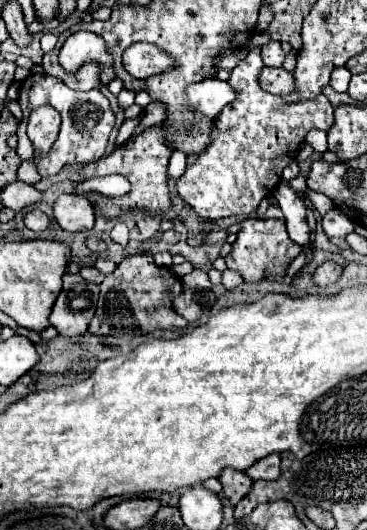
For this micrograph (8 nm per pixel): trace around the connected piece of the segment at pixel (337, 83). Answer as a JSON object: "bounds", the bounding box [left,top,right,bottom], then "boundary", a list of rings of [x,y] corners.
{"bounds":[330,67,351,93],"boundary":[[[338,67],[332,71],[332,79],[330,79],[330,87],[334,87],[334,91],[344,93],[348,89],[350,83],[351,73],[348,73],[344,67]]]}

